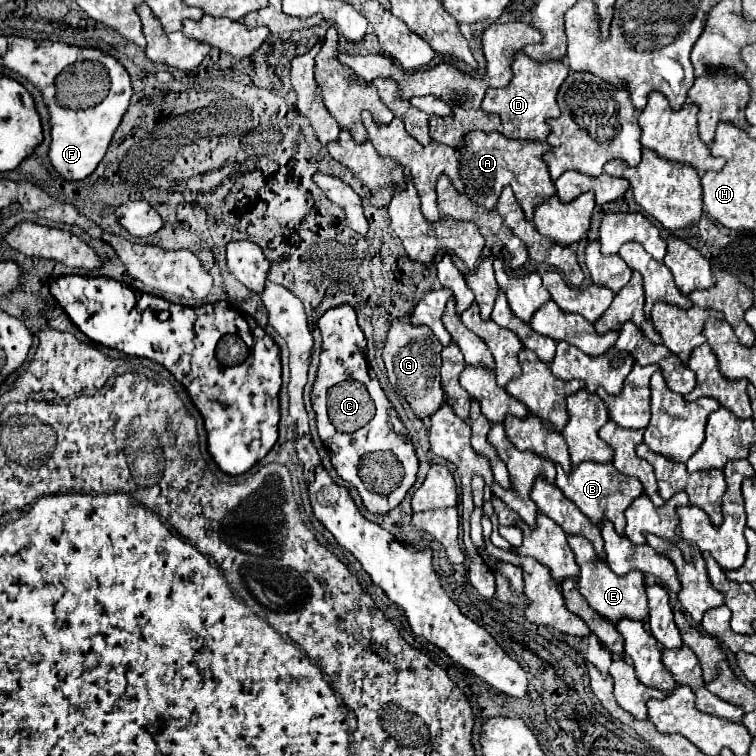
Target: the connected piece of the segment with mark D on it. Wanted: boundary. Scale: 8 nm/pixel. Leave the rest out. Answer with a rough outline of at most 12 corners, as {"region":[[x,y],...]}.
{"region":[[513,60],[505,88],[489,88],[481,110],[513,140],[547,140],[569,68]]}

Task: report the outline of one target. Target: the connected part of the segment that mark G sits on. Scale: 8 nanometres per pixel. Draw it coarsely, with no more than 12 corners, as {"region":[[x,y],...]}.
{"region":[[393,320],[383,362],[417,418],[443,406],[441,350],[427,326]]}

